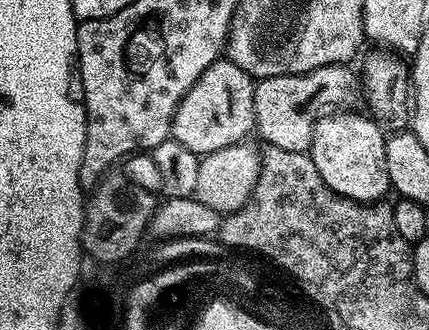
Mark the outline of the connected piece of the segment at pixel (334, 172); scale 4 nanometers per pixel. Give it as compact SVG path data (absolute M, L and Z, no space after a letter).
M344 109L317 122L310 148L314 169L318 169L322 181L326 181L334 193L359 203L379 203L390 191L386 173L386 135L375 119L354 112Z

